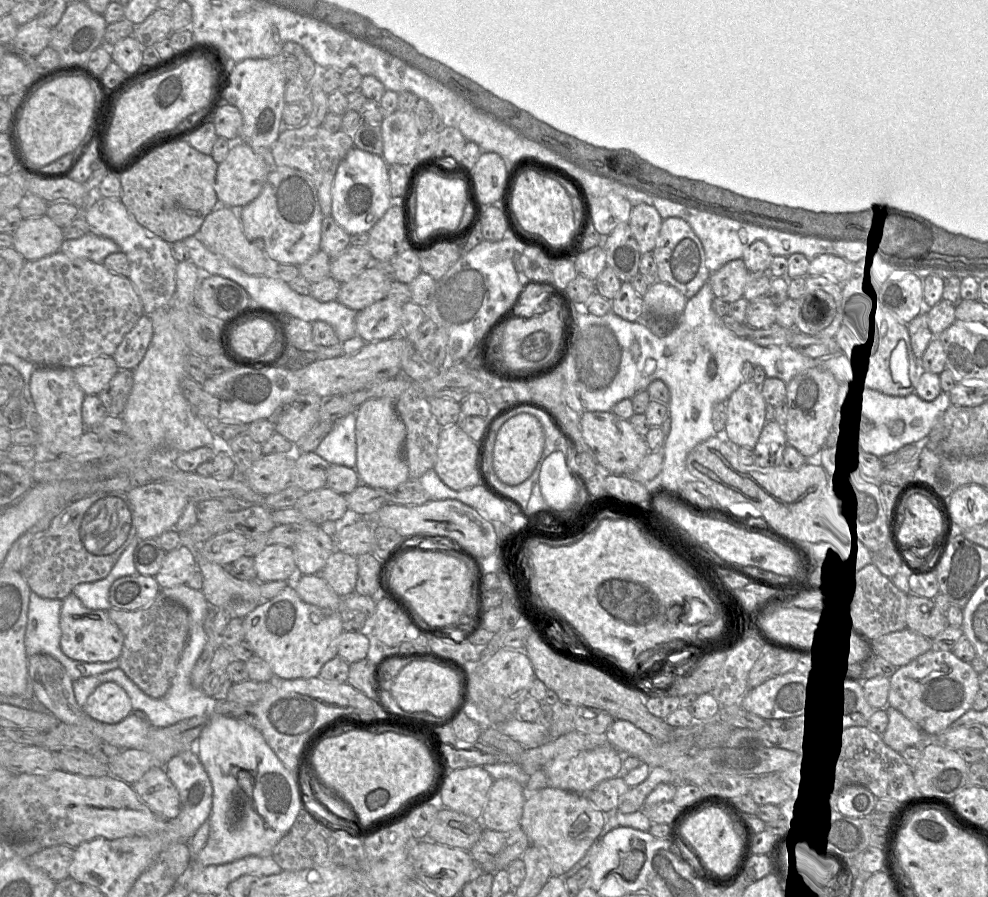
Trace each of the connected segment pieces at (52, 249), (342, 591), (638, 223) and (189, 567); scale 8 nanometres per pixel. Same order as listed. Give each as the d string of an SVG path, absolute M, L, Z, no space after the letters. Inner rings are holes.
M47 215L23 219L13 237L13 248L26 261L38 260L58 252L64 241L62 228Z
M335 550L316 575L320 575L340 597L348 596L355 592L358 577L357 556Z
M644 203L633 206L628 223L642 254L654 249L662 221L654 206Z
M185 545L166 553L159 572L154 576L160 588L171 588L186 584L197 569L192 551Z

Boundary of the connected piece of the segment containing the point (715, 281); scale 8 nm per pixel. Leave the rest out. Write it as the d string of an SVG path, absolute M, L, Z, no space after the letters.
M734 259L711 273L708 282L716 298L732 303L742 297L749 273L742 259Z

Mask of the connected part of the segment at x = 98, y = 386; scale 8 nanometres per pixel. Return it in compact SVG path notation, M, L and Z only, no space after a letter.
M100 356L74 368L73 372L86 395L98 395L119 370L112 356Z

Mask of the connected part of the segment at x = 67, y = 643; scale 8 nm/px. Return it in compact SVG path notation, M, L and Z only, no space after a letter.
M73 593L62 600L60 613L62 632L60 647L69 658L86 663L107 663L121 656L124 636L115 622L103 610L92 610L83 605Z

